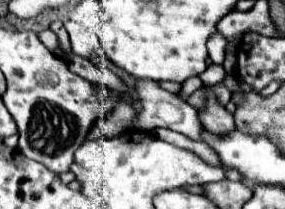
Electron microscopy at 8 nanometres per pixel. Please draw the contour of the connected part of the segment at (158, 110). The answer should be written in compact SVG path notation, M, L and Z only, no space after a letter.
M135 78L135 90L141 102L141 110L133 118L137 130L169 128L181 132L193 140L201 140L201 122L197 110L181 96L163 90L155 80Z

